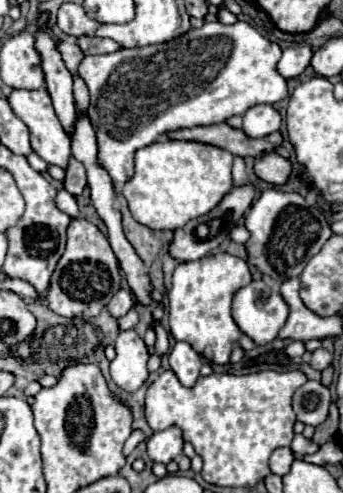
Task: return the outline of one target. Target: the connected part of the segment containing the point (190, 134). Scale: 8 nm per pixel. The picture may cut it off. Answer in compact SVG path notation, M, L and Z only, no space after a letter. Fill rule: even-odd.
M209 124L209 126L195 126L195 128L181 128L167 134L171 140L187 140L187 142L201 142L211 144L217 148L229 150L233 156L261 156L263 152L275 150L283 138L279 132L269 134L265 138L249 138L243 130L231 128L229 124Z

